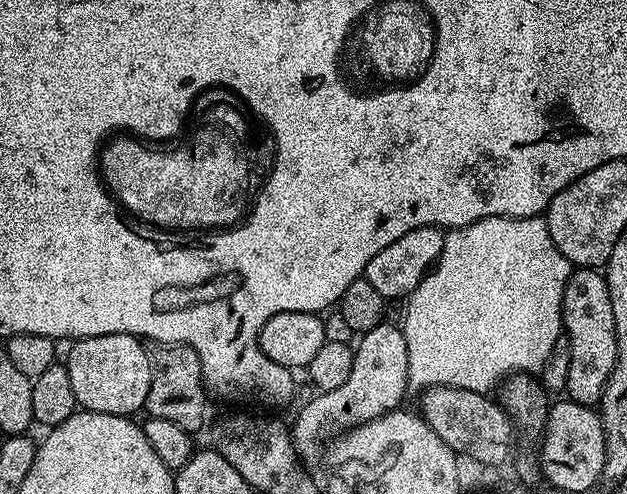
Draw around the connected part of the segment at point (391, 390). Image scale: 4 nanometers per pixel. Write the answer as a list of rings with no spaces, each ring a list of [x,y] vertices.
[[[381,324],[375,326],[370,332],[366,332],[359,339],[360,343],[355,343],[354,346],[354,368],[350,368],[350,380],[346,380],[346,384],[342,384],[342,388],[334,388],[333,390],[326,390],[320,393],[317,393],[315,396],[317,398],[312,398],[304,407],[300,410],[300,415],[296,418],[296,423],[291,423],[290,429],[292,432],[292,442],[296,445],[296,452],[300,455],[301,459],[308,460],[308,458],[321,457],[322,446],[320,450],[319,442],[327,443],[329,440],[335,439],[337,436],[344,433],[345,430],[351,430],[353,426],[361,426],[366,424],[370,420],[375,418],[380,418],[384,414],[389,414],[392,410],[401,409],[402,403],[400,402],[404,398],[404,393],[409,393],[410,387],[408,384],[408,357],[406,356],[406,340],[404,339],[404,331],[399,325],[388,326],[389,324]]]

